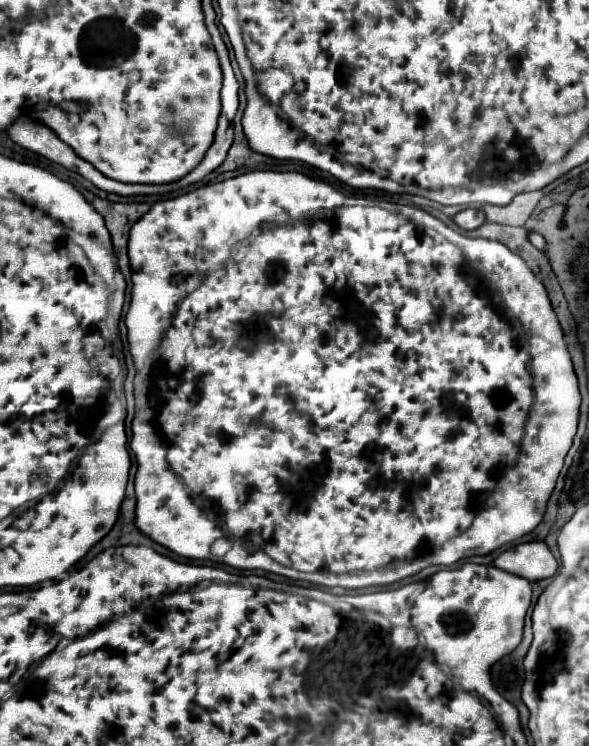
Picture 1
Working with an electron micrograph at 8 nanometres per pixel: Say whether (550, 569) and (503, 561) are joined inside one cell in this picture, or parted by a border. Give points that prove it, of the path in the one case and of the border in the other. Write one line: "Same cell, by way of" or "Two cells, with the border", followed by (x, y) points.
Same cell, by way of (527, 569)

